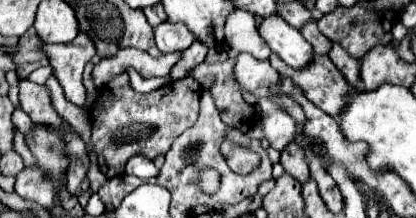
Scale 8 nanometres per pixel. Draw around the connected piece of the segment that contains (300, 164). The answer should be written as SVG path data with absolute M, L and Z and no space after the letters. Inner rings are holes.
M290 143L290 147L286 147L282 151L282 157L280 157L280 163L284 167L286 173L290 173L294 179L298 179L300 183L304 183L308 177L310 177L310 171L308 171L308 163L304 159L304 153L300 149L298 143Z

